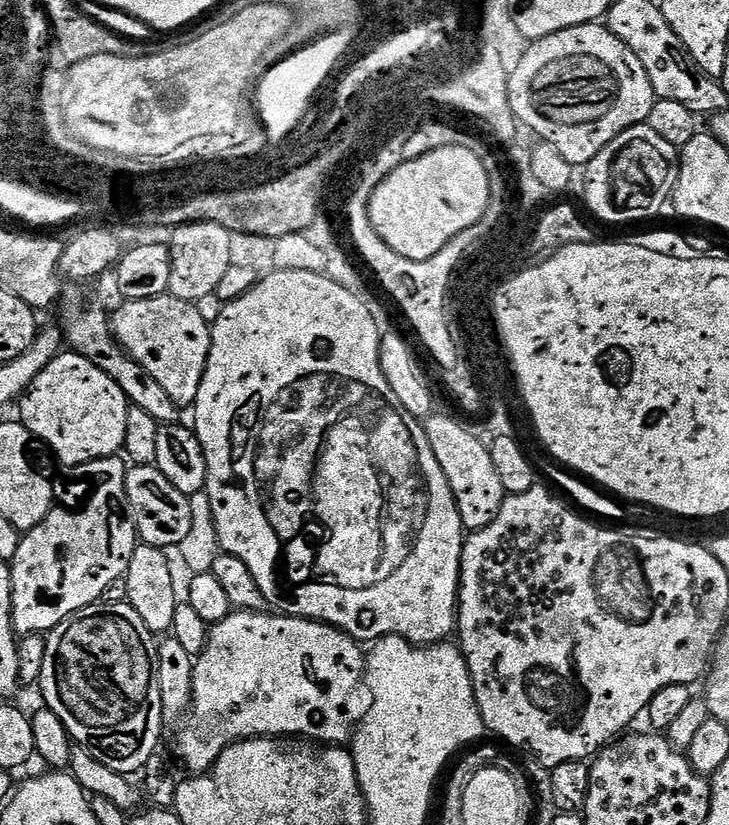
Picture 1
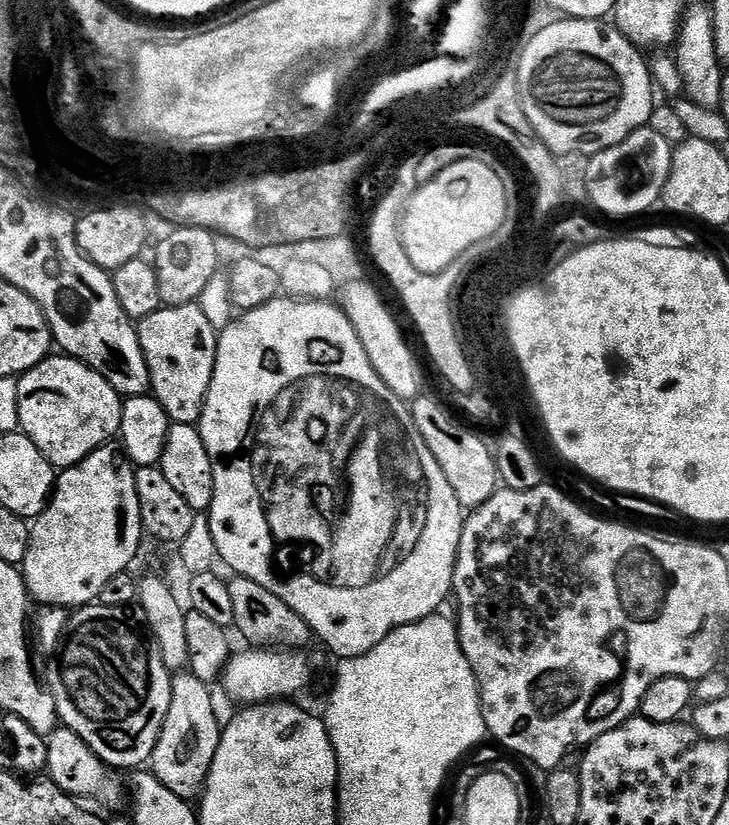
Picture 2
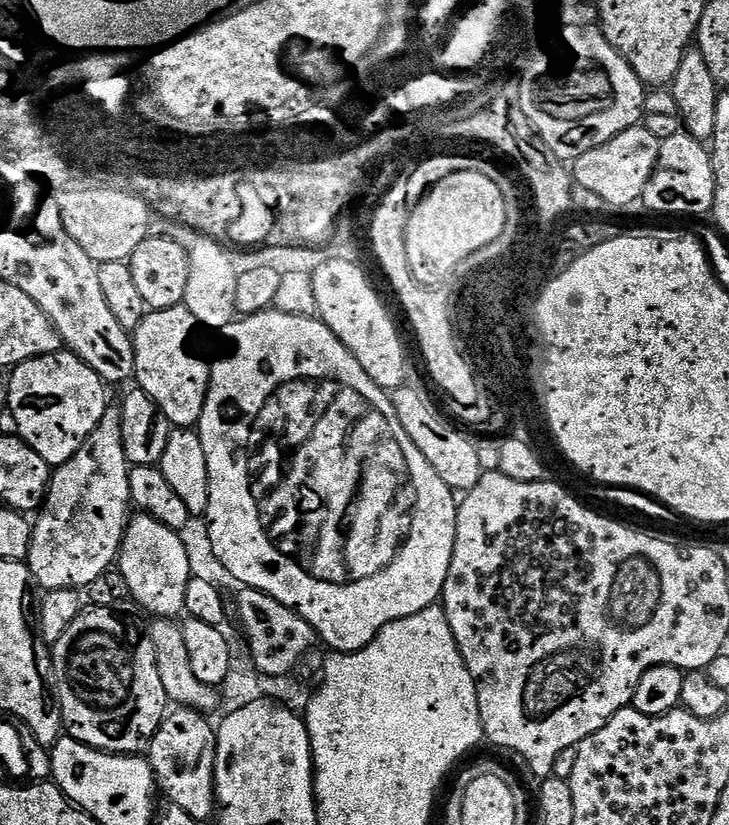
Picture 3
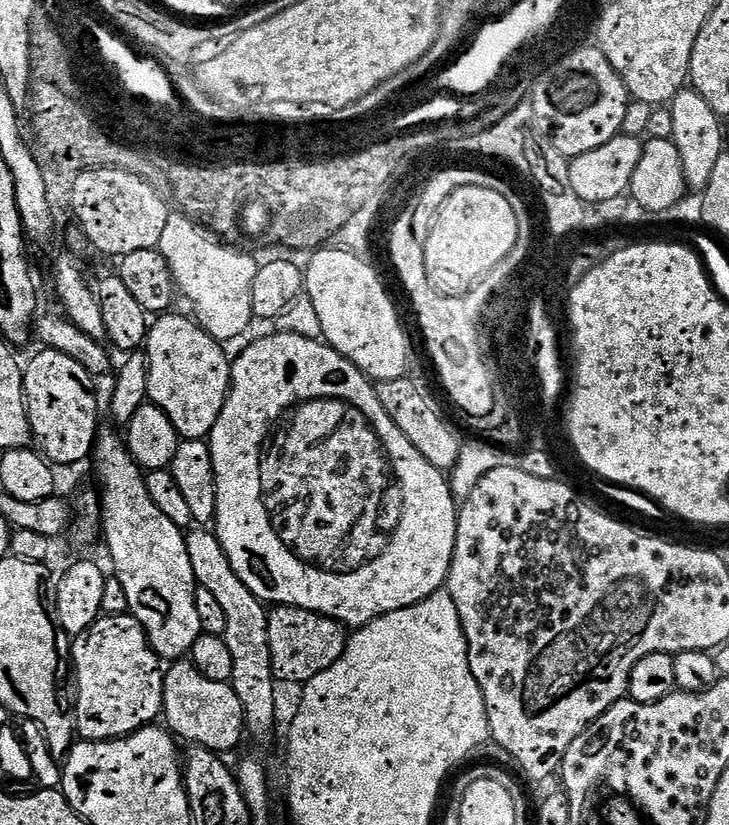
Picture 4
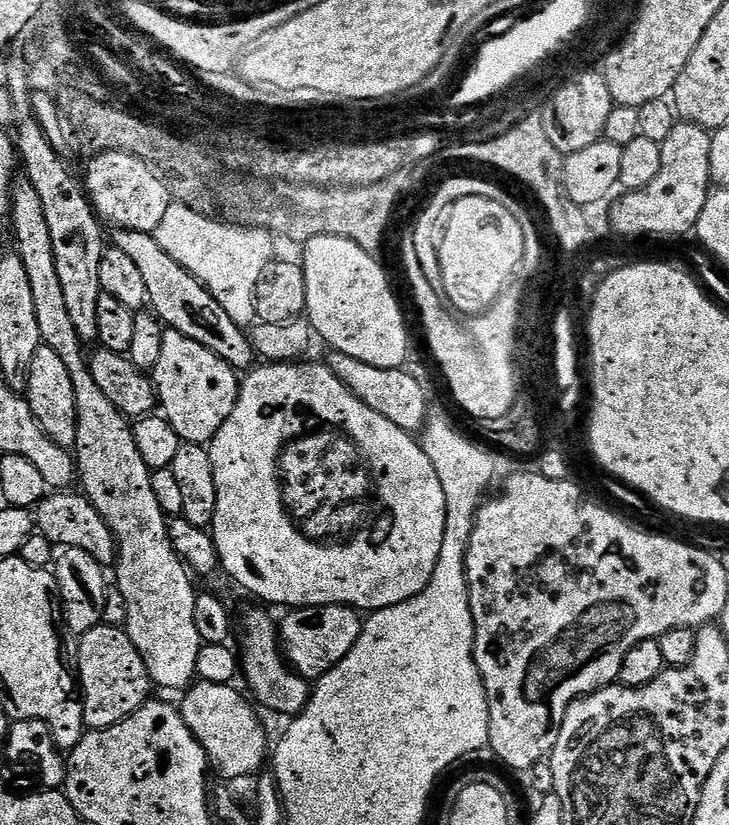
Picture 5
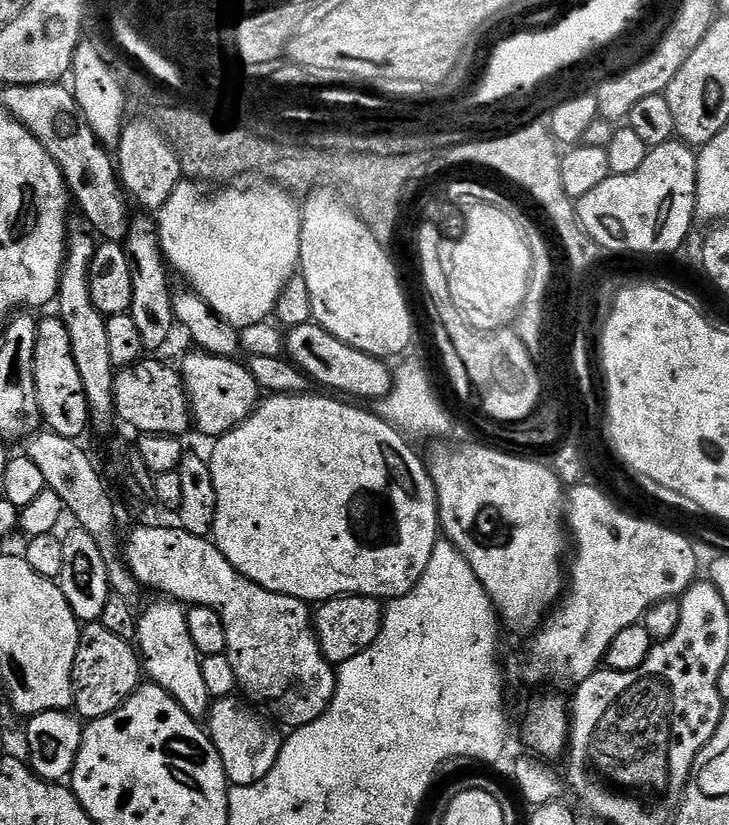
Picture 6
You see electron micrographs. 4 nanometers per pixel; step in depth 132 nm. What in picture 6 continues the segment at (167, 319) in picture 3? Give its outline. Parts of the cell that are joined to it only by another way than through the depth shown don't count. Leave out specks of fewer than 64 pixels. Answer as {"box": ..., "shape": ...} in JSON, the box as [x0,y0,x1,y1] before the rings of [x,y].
{"box":[178,350,262,438],"shape":[[[192,350],[178,364],[178,371],[184,382],[184,393],[188,395],[191,423],[204,436],[219,438],[237,428],[256,409],[262,396],[262,389],[254,382],[248,367],[236,358],[211,356],[203,350]]]}

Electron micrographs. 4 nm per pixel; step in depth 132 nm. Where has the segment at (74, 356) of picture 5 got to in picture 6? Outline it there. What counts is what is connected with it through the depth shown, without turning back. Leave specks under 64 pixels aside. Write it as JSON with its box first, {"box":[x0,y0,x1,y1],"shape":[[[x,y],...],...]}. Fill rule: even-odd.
{"box":[135,602,210,722],"shape":[[[176,602],[152,604],[144,613],[139,613],[136,622],[135,643],[142,661],[143,671],[151,683],[158,685],[190,718],[197,722],[207,717],[210,697],[206,682],[202,679],[201,655],[195,648],[187,629],[187,611]],[[140,643],[140,644],[139,644]]]}

